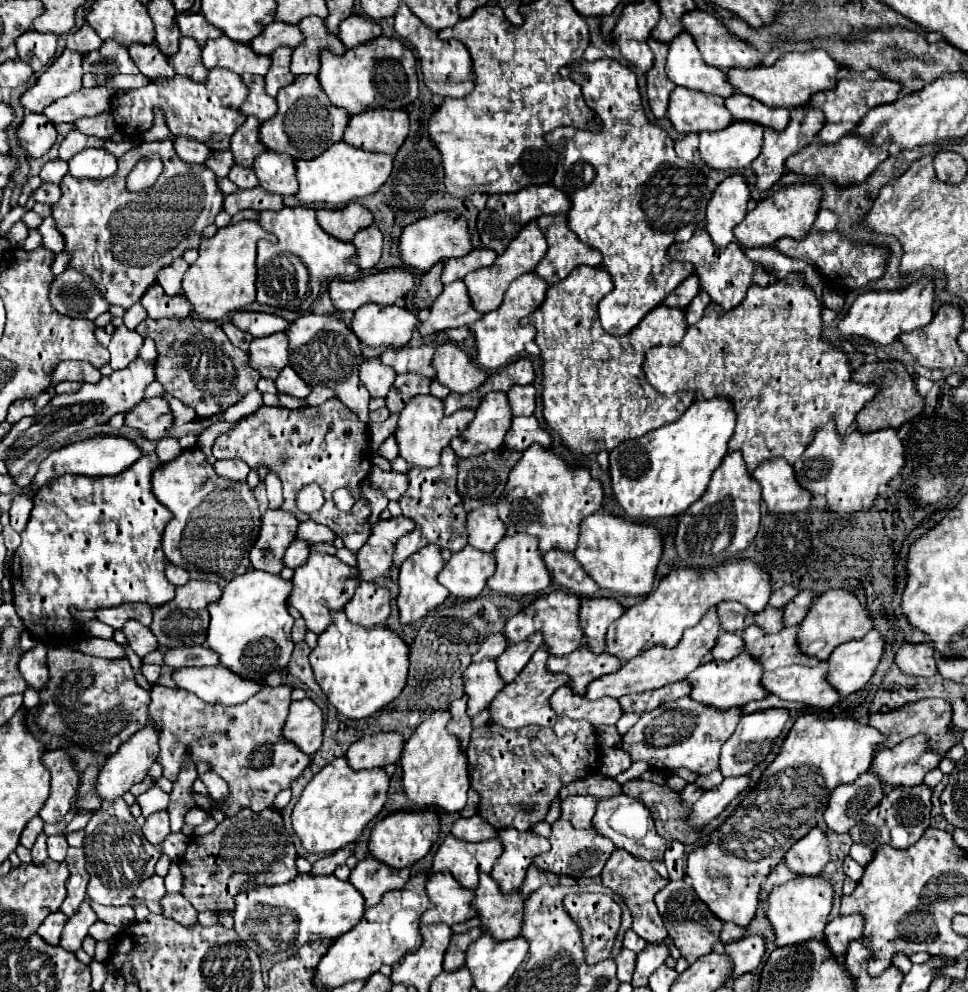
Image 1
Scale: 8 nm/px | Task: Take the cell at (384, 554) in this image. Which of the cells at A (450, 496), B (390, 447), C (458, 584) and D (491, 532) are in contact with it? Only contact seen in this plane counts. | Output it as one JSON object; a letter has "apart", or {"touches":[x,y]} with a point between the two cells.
{"A":{"touches":[402,536]},"B":"apart","C":"apart","D":"apart"}

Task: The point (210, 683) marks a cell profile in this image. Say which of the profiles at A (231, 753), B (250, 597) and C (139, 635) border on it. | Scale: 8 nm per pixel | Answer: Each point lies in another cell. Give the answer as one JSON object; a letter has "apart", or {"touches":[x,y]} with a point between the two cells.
{"A":{"touches":[218,702]},"B":{"touches":[240,674]},"C":"apart"}

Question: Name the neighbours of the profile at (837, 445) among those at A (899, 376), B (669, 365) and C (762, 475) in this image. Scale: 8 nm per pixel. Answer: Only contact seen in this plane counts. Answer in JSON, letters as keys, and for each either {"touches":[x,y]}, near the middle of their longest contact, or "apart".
{"A":{"touches":[875,430]},"B":{"touches":[817,432]},"C":{"touches":[799,482]}}

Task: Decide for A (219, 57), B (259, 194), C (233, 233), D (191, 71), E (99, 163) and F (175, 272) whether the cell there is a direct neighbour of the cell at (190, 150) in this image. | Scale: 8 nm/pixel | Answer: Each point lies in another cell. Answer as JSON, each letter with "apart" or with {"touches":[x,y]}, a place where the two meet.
{"A":"apart","B":"apart","C":"apart","D":"apart","E":"apart","F":"apart"}

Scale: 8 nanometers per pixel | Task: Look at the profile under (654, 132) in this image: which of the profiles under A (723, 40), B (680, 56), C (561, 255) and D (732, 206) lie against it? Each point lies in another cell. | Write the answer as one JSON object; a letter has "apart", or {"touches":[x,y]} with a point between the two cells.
{"A":"apart","B":"apart","C":{"touches":[582,240]},"D":{"touches":[706,208]}}

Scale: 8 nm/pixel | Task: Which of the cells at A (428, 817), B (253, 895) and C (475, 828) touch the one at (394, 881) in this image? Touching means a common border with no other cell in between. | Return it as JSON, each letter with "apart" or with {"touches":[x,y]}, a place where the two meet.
{"A":{"touches":[386,864]},"B":{"touches":[359,892]},"C":"apart"}

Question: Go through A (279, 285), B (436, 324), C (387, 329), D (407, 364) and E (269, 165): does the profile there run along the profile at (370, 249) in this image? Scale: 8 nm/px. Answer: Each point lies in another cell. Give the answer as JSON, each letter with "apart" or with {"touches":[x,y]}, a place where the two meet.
{"A":{"touches":[354,256]},"B":"apart","C":"apart","D":"apart","E":"apart"}

